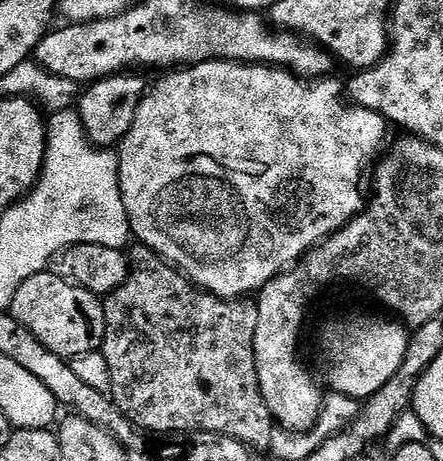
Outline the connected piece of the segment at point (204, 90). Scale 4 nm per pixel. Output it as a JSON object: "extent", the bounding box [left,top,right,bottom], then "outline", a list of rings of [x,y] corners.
{"extent":[117,59,388,299],"outline":[[[209,59],[207,63],[186,65],[163,75],[166,76],[155,87],[153,84],[142,96],[128,133],[121,143],[117,144],[120,193],[124,209],[128,213],[133,238],[141,246],[155,251],[171,267],[182,272],[195,287],[221,299],[253,296],[261,291],[264,285],[268,285],[268,281],[290,270],[310,250],[335,235],[341,227],[351,223],[364,210],[362,174],[365,173],[366,166],[368,171],[371,164],[379,158],[387,142],[388,124],[386,118],[374,111],[347,105],[344,102],[343,84],[341,87],[334,77],[307,81],[280,67],[261,63],[231,63],[224,59]]]}

